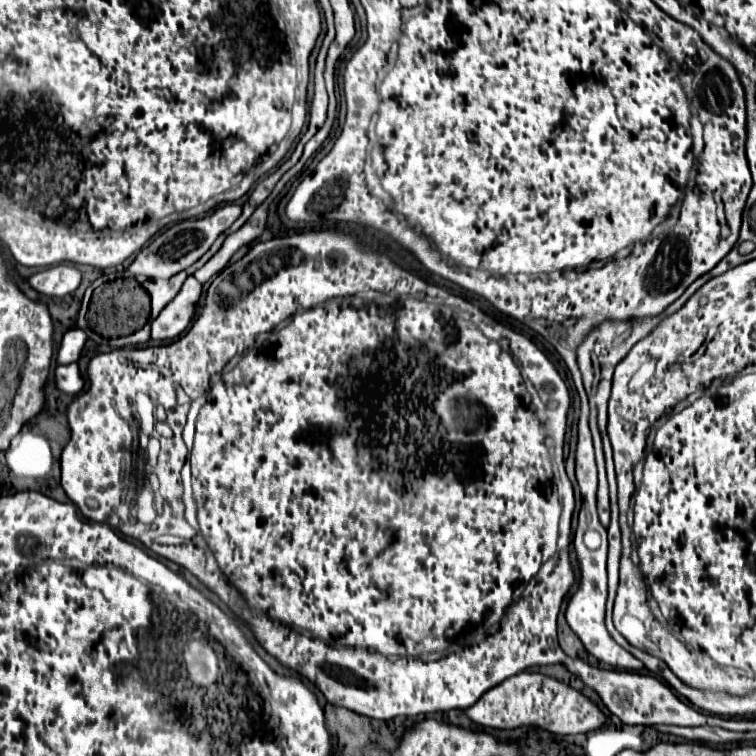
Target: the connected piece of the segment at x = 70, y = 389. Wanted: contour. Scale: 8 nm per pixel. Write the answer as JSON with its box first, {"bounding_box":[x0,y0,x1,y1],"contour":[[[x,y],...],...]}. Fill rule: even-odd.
{"bounding_box":[56,362,84,394],"contour":[[[76,362],[56,368],[56,386],[66,394],[78,394],[84,388],[84,378]]]}

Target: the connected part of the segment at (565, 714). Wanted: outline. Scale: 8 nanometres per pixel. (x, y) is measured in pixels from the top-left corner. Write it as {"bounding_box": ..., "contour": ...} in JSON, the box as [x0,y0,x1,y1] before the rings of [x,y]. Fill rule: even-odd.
{"bounding_box":[466,672,608,734],"contour":[[[522,672],[500,686],[494,686],[480,698],[472,708],[466,710],[472,722],[488,728],[518,728],[518,726],[538,726],[554,734],[580,734],[592,732],[608,724],[608,716],[598,708],[598,704],[586,698],[572,686],[544,674]]]}

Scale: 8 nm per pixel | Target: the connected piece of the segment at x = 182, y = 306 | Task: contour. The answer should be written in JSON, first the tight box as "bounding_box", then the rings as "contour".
{"bounding_box":[152,276,202,340],"contour":[[[188,276],[180,294],[152,322],[152,340],[170,340],[182,334],[196,316],[200,294],[202,284],[194,276]]]}

